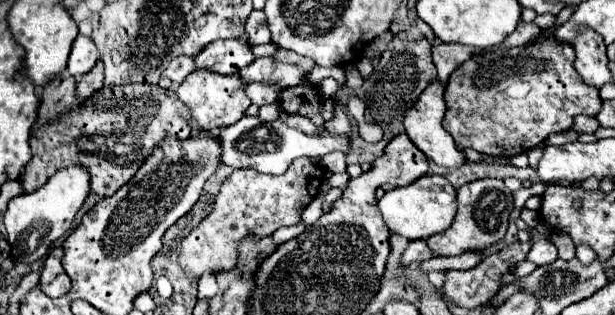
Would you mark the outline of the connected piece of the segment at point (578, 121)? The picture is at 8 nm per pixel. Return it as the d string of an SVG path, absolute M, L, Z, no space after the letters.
M579 115L579 117L575 117L575 121L573 121L573 131L577 131L577 133L595 133L597 131L597 127L599 127L599 123L597 123L597 119L595 117L587 117L587 115Z

